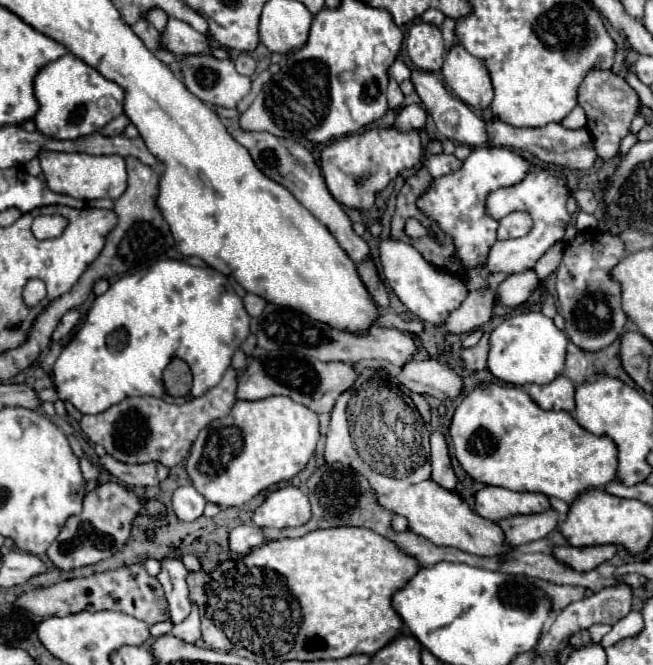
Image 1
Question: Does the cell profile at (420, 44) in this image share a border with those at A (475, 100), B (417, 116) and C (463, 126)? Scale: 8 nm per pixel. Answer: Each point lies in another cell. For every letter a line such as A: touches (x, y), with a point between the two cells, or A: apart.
A: touches (443, 62)
B: apart
C: touches (425, 71)

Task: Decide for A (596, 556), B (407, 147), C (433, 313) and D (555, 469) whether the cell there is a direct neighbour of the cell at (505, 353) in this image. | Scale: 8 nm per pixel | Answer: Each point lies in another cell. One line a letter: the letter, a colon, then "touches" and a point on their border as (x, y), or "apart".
A: apart
B: apart
C: apart
D: touches (512, 384)

